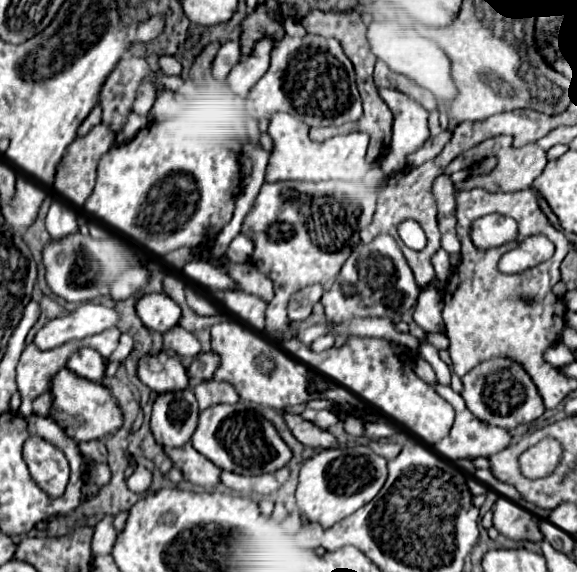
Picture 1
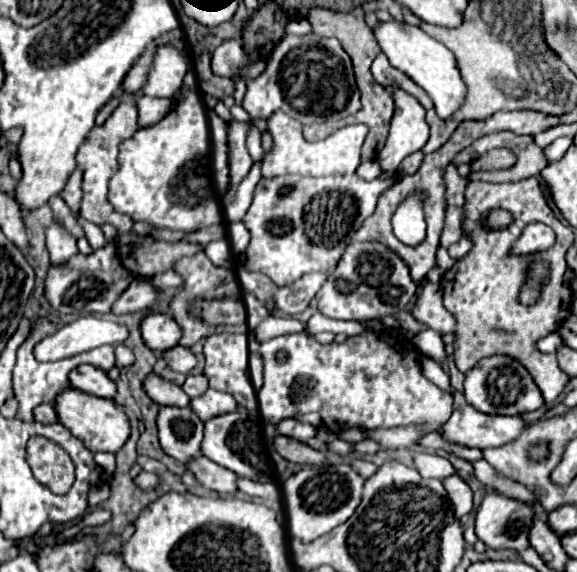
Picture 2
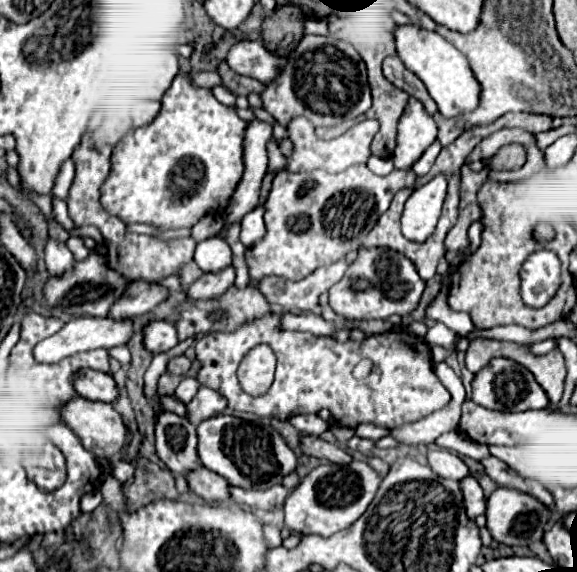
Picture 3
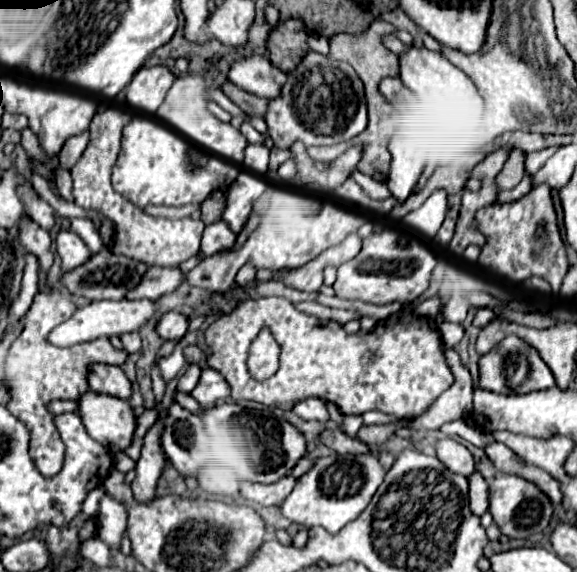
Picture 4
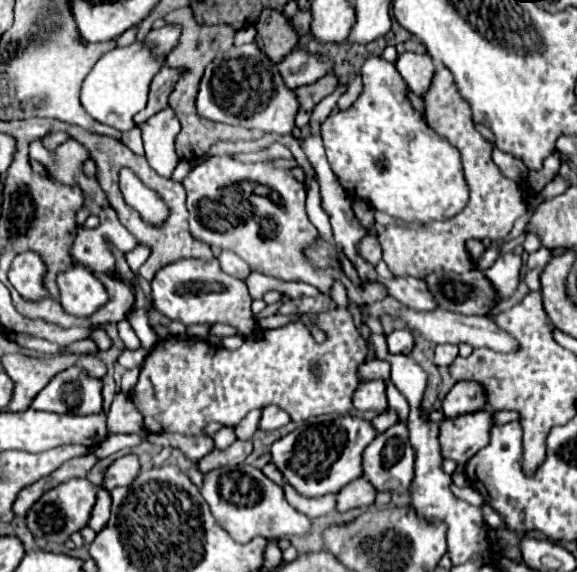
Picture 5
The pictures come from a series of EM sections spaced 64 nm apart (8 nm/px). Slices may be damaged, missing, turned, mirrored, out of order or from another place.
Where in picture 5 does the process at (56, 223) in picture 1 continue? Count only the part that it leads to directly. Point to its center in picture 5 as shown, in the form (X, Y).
(503, 275)

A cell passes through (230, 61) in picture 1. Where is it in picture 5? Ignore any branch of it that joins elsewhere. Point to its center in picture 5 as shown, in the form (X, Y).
(298, 69)

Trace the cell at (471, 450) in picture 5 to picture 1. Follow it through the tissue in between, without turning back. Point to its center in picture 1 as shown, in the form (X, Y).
(89, 413)

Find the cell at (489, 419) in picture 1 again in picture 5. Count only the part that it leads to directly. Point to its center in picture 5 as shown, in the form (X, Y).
(72, 393)

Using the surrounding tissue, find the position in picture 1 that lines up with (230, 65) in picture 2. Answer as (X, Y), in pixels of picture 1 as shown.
(237, 70)

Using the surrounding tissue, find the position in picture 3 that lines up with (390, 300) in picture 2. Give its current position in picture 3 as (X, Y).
(399, 297)

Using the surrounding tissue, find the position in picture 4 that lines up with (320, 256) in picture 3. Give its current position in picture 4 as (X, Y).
(328, 237)

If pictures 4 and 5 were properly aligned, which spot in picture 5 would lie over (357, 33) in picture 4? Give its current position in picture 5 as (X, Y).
(213, 19)

